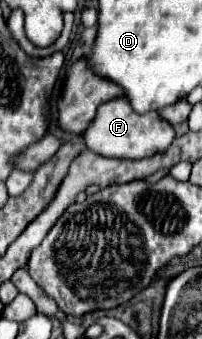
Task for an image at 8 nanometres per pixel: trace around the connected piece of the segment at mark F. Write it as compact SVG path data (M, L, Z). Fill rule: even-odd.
M124 96L102 104L98 108L94 124L82 134L86 148L90 148L92 152L108 158L128 158L128 160L140 160L164 152L172 144L174 136L176 136L174 128L168 122L164 122L158 116L158 112L148 112L140 116L132 110L130 102Z

